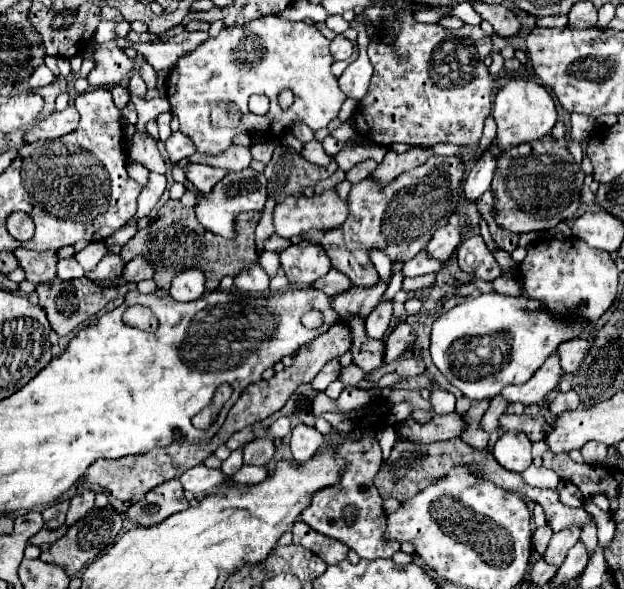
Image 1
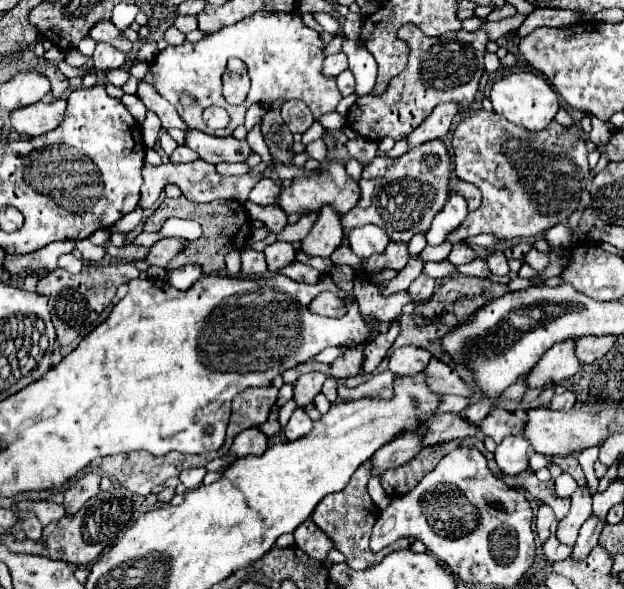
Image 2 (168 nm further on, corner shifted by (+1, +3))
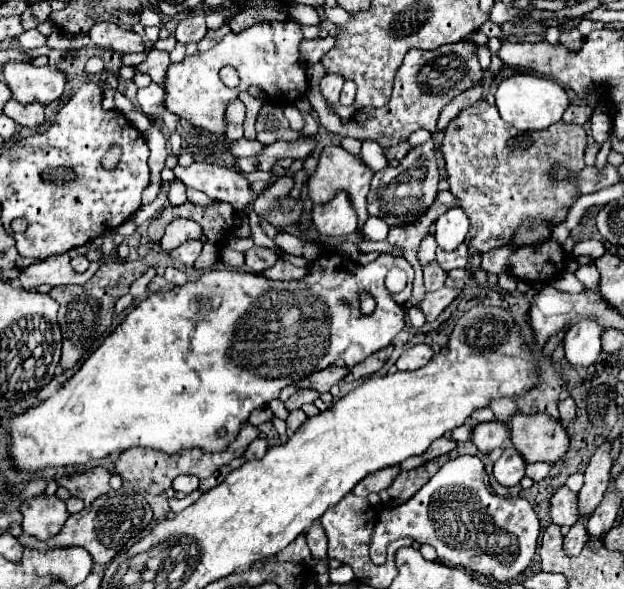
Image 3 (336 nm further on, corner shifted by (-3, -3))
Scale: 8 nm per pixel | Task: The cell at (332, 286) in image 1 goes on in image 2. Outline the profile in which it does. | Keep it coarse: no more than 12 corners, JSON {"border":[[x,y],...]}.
{"border":[[293,261],[281,273],[297,283],[315,285],[321,273]]}

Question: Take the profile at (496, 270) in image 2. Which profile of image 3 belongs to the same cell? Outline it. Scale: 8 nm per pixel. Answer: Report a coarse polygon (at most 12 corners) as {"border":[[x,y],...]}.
{"border":[[511,273],[499,275],[499,287],[507,293],[517,291],[517,279]]}

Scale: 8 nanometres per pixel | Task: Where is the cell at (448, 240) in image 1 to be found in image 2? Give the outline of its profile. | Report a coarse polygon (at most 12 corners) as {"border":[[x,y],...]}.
{"border":[[493,111],[453,131],[483,203],[447,235],[567,223],[591,177],[581,133]]}

